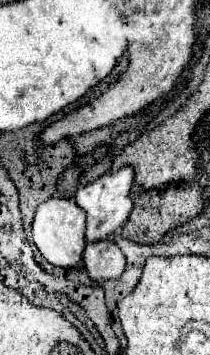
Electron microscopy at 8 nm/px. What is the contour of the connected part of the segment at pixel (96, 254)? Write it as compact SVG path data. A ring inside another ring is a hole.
M113 241L87 243L83 251L83 265L93 281L119 279L125 271L125 255Z

